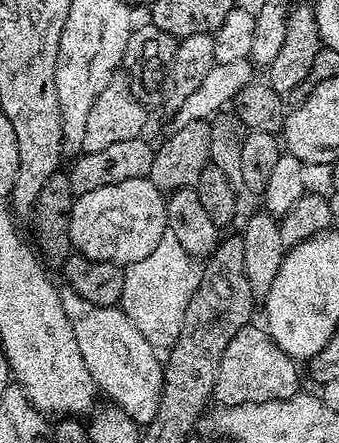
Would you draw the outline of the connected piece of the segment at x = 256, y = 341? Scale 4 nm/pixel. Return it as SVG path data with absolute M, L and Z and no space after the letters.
M251 324L240 328L232 336L224 356L220 360L220 372L216 372L216 388L213 401L218 406L239 406L240 404L264 404L272 400L288 400L299 393L299 363L289 358L281 348L270 339L261 325Z

